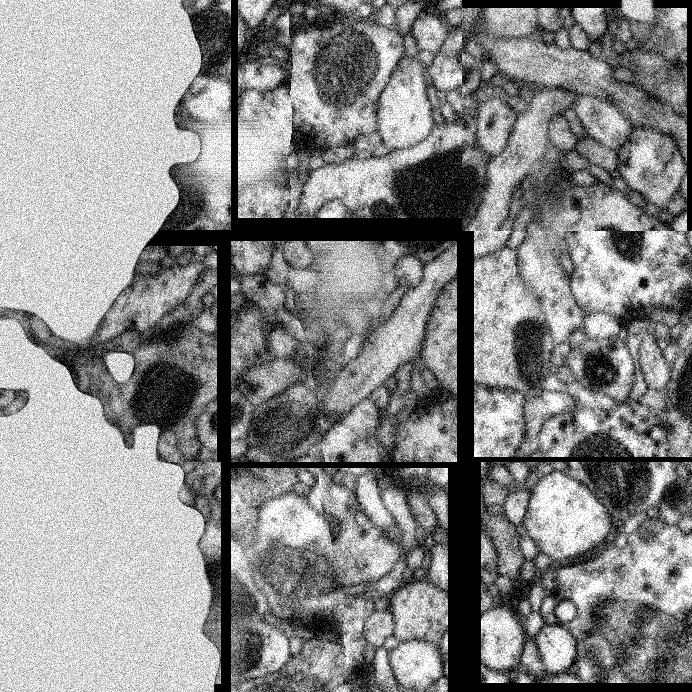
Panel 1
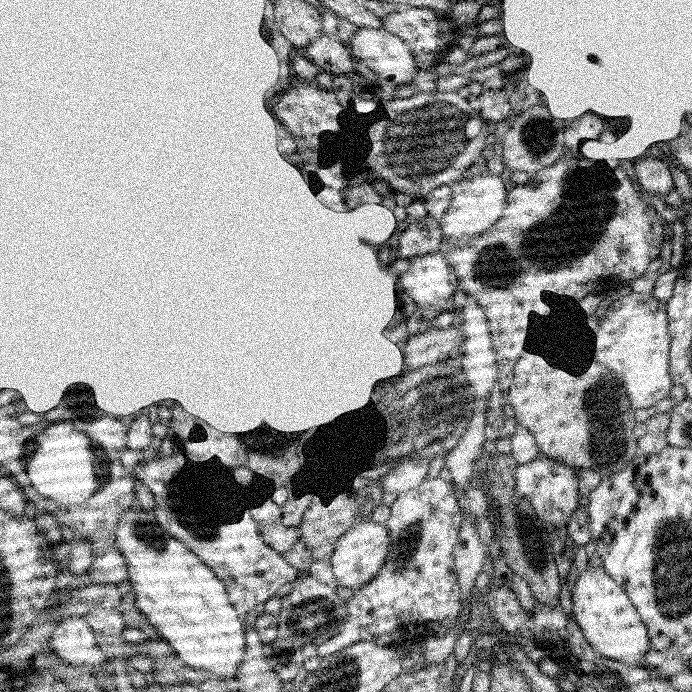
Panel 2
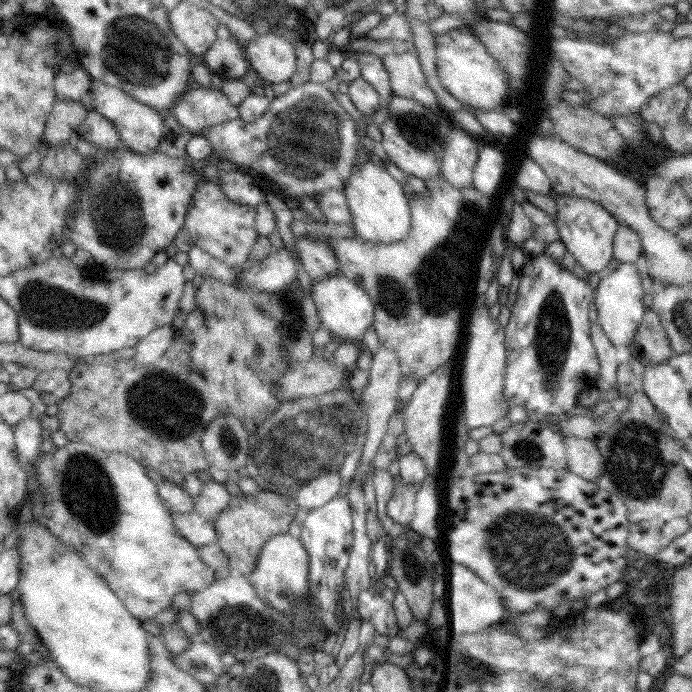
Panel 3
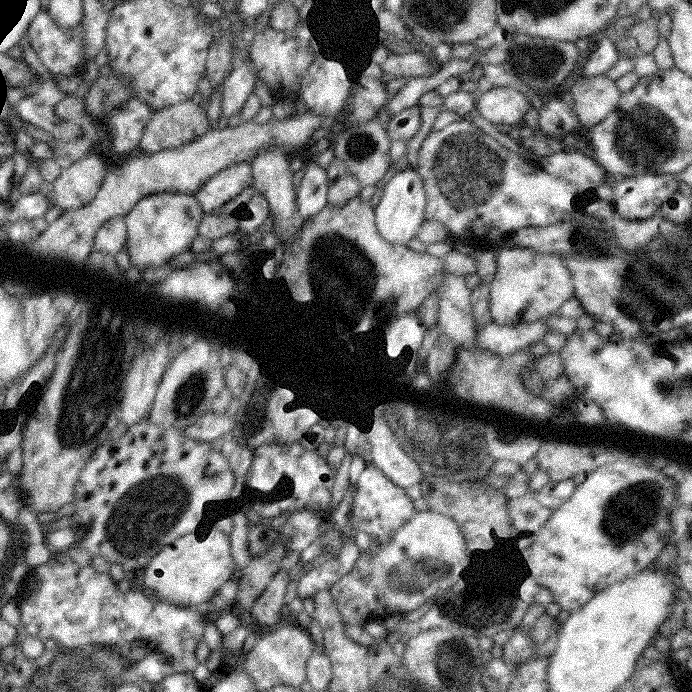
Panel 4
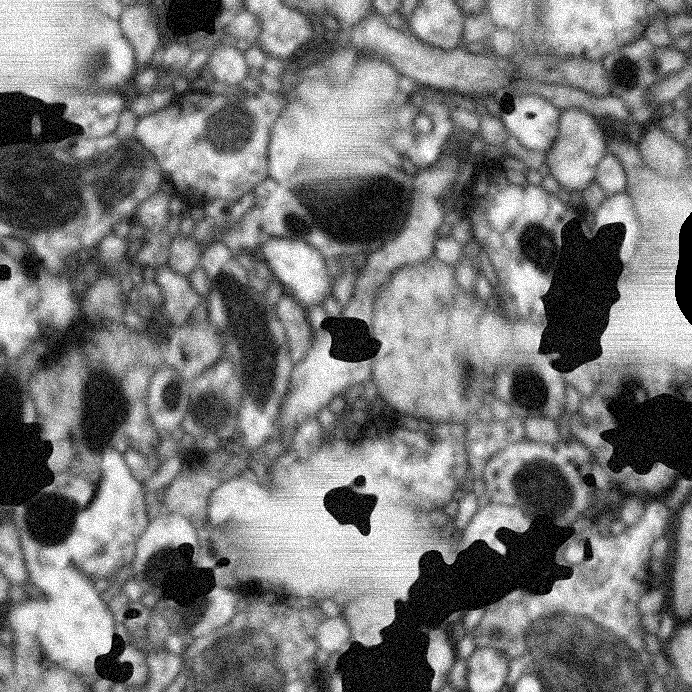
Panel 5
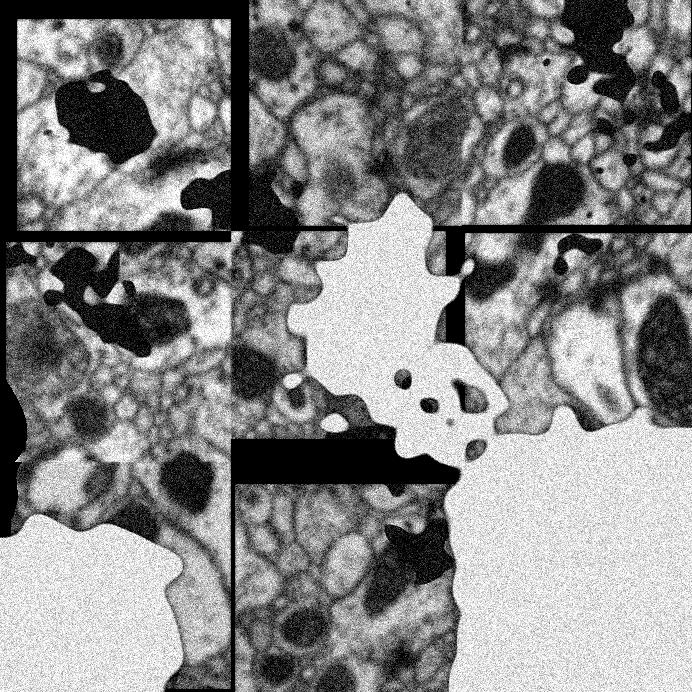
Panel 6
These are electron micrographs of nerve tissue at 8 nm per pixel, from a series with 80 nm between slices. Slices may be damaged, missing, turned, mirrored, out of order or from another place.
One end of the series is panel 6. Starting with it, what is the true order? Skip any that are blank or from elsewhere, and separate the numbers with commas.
6, 2, 3, 4, 1, 5

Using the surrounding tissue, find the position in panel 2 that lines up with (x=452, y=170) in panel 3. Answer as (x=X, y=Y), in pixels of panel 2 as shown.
(x=563, y=154)

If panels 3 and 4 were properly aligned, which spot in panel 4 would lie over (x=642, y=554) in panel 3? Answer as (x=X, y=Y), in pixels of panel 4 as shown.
(x=45, y=518)

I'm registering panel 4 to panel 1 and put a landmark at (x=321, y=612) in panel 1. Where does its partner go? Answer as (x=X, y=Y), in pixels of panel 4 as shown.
(x=384, y=609)

